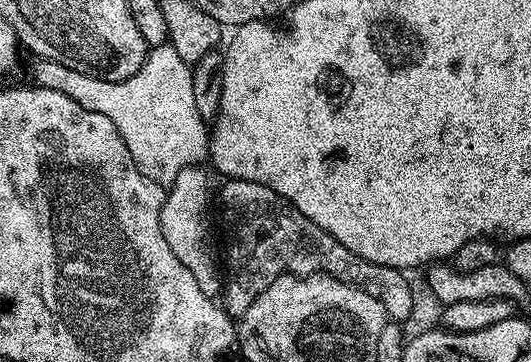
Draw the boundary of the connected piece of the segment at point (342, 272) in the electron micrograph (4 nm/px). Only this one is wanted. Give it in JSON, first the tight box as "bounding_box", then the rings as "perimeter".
{"bounding_box":[219,179,413,321],"perimeter":[[[225,179],[219,187],[219,207],[222,207],[221,219],[225,222],[225,251],[223,247],[223,306],[230,317],[240,317],[251,309],[251,304],[271,281],[280,275],[330,275],[344,283],[363,289],[363,293],[371,293],[379,305],[383,305],[386,316],[393,321],[405,321],[413,311],[413,287],[404,270],[399,267],[388,267],[360,259],[347,245],[335,241],[331,233],[319,229],[295,205],[291,205],[275,189],[267,189],[267,185],[259,185],[255,181],[242,179]]]}

